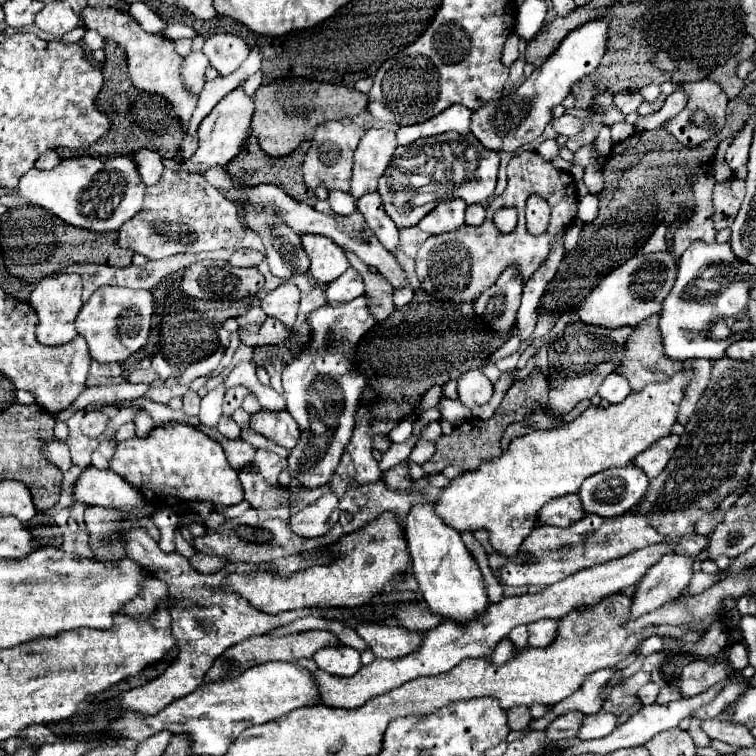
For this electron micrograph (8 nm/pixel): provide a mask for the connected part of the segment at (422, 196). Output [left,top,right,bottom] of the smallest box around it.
[378,132,500,228]

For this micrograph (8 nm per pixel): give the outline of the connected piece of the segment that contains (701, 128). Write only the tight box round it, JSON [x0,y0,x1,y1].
[662,80,728,146]

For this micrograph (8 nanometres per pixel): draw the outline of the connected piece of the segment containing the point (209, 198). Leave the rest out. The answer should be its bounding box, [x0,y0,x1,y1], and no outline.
[118,170,246,258]

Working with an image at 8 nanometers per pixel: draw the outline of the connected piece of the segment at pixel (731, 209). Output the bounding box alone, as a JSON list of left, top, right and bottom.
[714,180,744,228]

